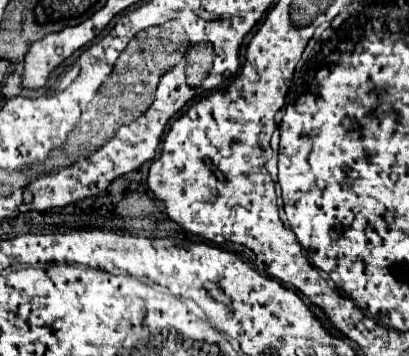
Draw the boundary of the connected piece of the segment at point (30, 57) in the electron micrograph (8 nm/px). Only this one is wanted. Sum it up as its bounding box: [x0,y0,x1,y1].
[23,19,99,89]

